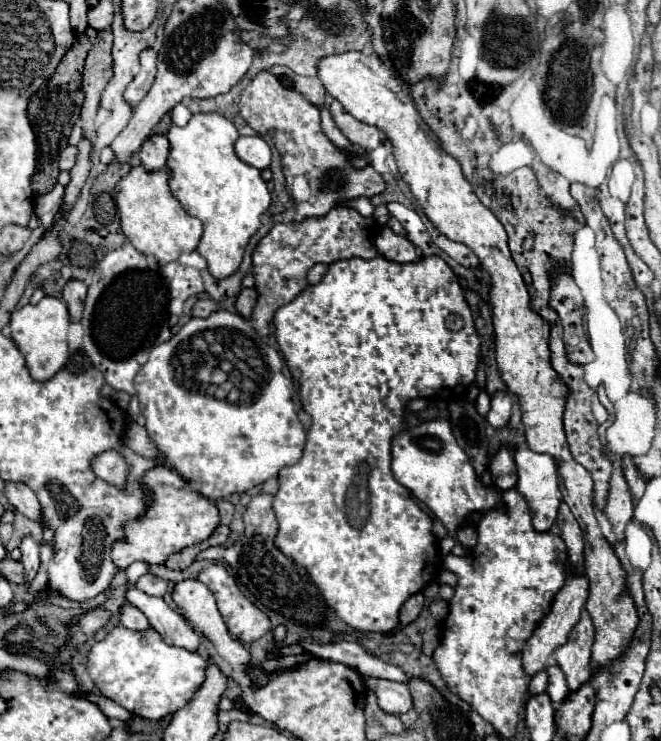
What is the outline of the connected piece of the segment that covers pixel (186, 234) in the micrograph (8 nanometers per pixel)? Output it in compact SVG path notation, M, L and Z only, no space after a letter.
M141 164L129 168L129 174L123 176L115 188L115 202L119 210L121 230L129 242L143 254L151 254L159 264L167 264L179 258L181 252L193 252L201 240L203 224L199 218L191 216L169 188L171 170L145 170Z

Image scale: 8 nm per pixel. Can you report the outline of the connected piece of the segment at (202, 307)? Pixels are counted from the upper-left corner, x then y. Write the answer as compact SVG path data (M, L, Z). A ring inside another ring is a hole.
M199 298L199 300L195 302L191 314L193 314L195 318L207 318L207 316L211 316L215 310L217 310L217 304L215 304L211 298Z

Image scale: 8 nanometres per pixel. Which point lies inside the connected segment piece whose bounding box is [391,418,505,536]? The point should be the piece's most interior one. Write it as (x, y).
(427, 459)

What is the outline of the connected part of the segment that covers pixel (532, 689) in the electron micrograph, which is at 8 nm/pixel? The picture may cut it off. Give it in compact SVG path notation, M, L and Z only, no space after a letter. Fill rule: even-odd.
M547 670L537 672L537 674L531 678L531 682L529 682L529 694L541 694L541 692L545 692L545 690L547 690L547 678L549 678Z

